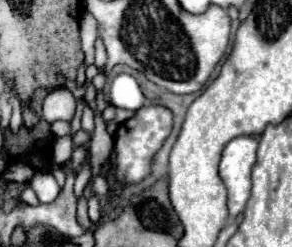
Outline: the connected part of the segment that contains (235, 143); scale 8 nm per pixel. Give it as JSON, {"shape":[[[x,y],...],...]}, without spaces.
{"shape":[[[241,135],[231,139],[221,155],[219,177],[229,191],[229,221],[233,221],[251,195],[251,169],[257,161],[257,139]]]}

